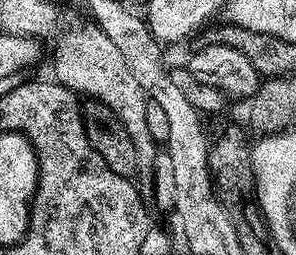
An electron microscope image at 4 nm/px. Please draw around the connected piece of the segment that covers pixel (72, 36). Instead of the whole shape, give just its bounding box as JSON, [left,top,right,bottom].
[52,21,158,180]

